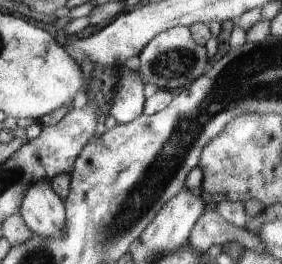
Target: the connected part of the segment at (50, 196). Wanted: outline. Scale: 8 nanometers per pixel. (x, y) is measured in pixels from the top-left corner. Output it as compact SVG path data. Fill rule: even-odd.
M39 181L27 188L19 214L34 236L60 239L64 234L66 202L52 188L50 181Z

